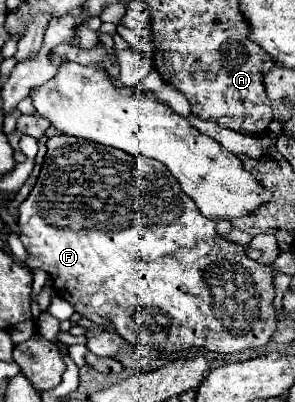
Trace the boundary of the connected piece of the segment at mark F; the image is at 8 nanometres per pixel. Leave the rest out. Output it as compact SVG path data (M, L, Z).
M54 136L46 142L48 152L40 170L40 176L36 180L36 186L28 194L28 198L18 206L18 228L20 228L20 240L28 252L28 268L40 268L50 274L54 290L74 306L78 314L84 316L98 316L116 328L120 336L124 336L132 344L148 344L148 346L158 346L166 354L186 350L186 348L204 348L220 354L232 354L232 352L242 352L242 350L252 350L252 348L262 348L270 342L274 330L276 330L276 312L272 308L272 300L276 296L274 290L274 268L260 264L258 260L250 260L246 254L246 246L238 242L230 242L222 238L216 232L216 222L200 216L196 210L196 204L182 192L180 184L176 178L170 174L170 170L152 158L146 156L134 156L118 148L110 148L98 142L90 142L84 138L72 138L72 136Z

